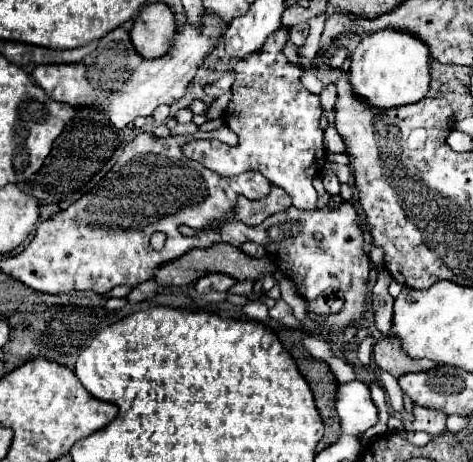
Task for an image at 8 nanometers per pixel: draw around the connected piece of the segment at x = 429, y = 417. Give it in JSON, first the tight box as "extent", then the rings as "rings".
{"extent":[410,405,446,437],"rings":[[[414,405],[414,419],[410,421],[410,431],[424,431],[432,437],[446,433],[446,415],[432,409],[422,409]]]}

